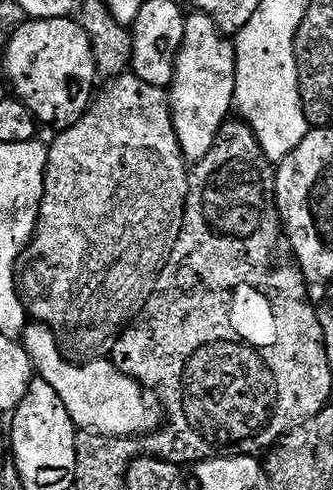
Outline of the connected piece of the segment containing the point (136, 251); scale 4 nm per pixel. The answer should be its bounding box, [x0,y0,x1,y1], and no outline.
[17,71,191,363]

